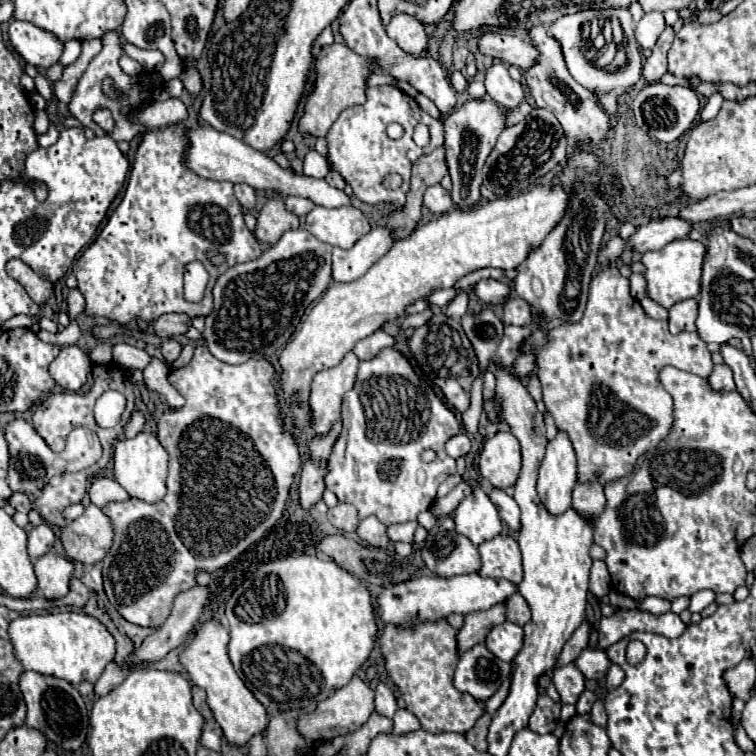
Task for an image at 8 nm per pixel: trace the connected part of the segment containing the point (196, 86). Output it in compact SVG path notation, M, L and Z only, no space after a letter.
M187 65L187 67L183 69L183 73L181 73L181 81L183 81L185 89L187 89L189 93L193 93L193 95L199 95L201 89L203 89L201 75L199 75L199 71L197 71L195 65Z

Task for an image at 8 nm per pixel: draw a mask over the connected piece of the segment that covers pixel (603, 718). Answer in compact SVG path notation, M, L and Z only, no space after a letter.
M597 701L593 705L593 711L591 711L591 721L603 729L607 729L607 713L605 713L605 707L603 707L603 701Z

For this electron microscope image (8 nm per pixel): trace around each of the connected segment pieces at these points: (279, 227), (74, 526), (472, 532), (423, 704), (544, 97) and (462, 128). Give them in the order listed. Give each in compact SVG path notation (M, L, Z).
M269 197L265 207L257 215L257 225L253 235L259 243L277 243L285 231L291 231L297 227L299 227L299 217L285 209L283 199Z
M87 505L83 515L65 525L61 543L65 555L71 561L79 561L83 565L95 565L103 561L107 551L111 549L113 527L111 521L97 505Z
M475 489L465 497L455 509L453 519L457 533L465 535L473 545L481 545L483 541L497 537L503 529L497 509L483 489Z
M439 619L439 623L415 623L405 629L387 625L381 635L381 651L387 673L401 691L407 709L429 733L455 731L465 735L483 715L483 707L471 695L459 693L453 687L453 665L459 661L455 635L457 631L447 623L447 619Z
M549 25L531 27L525 37L527 43L531 43L539 51L539 63L535 63L535 67L531 67L531 71L525 71L525 83L529 87L529 95L533 97L537 107L551 111L559 119L567 137L577 141L581 147L593 147L599 139L603 139L605 131L609 129L609 115L601 109L595 95L589 93L583 85L579 85L569 75L559 41L551 39L551 35L547 35L547 27Z
M471 99L465 105L461 105L459 109L451 111L451 115L447 115L443 119L445 159L447 159L449 175L451 175L451 181L453 181L451 199L461 211L467 211L467 209L475 207L481 201L481 191L479 191L481 183L483 183L483 171L481 169L483 169L483 163L485 163L487 155L495 147L495 141L497 141L499 133L505 129L501 113L503 113L503 109L493 101Z

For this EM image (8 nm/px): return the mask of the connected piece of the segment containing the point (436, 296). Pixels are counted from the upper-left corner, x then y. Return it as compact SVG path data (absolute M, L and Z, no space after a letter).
M441 289L441 291L433 291L433 293L427 297L427 301L429 301L431 305L445 307L445 305L455 297L455 295L457 295L455 289Z

